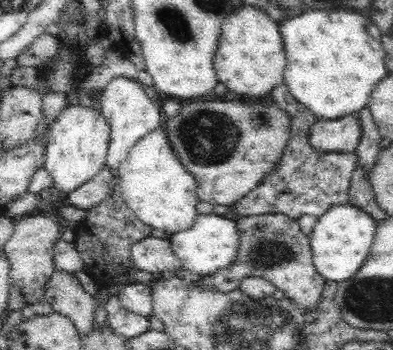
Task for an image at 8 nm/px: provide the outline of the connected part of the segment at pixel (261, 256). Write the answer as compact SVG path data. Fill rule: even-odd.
M282 213L264 214L236 218L236 227L240 233L240 241L234 263L197 283L210 290L234 291L239 289L242 279L262 277L270 281L276 289L282 290L290 302L302 306L304 310L316 308L327 281L316 271L309 236L300 229L297 220Z

